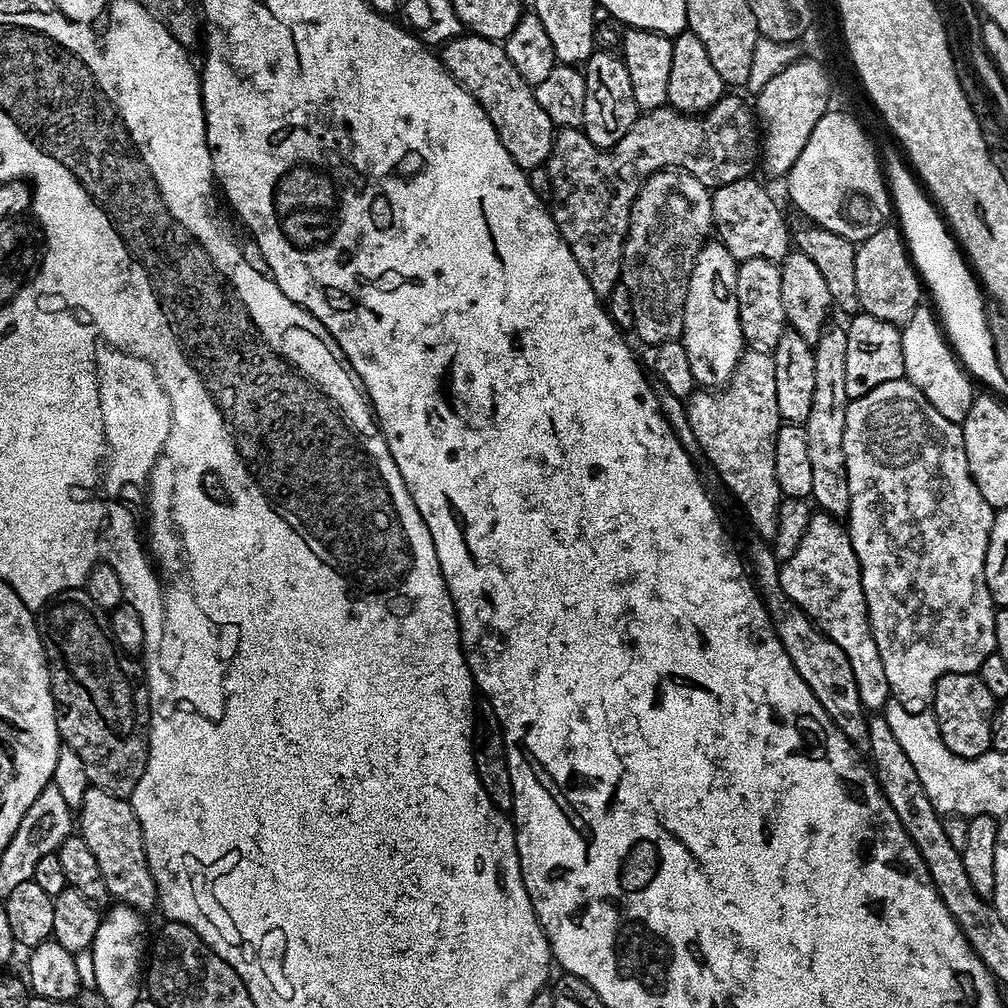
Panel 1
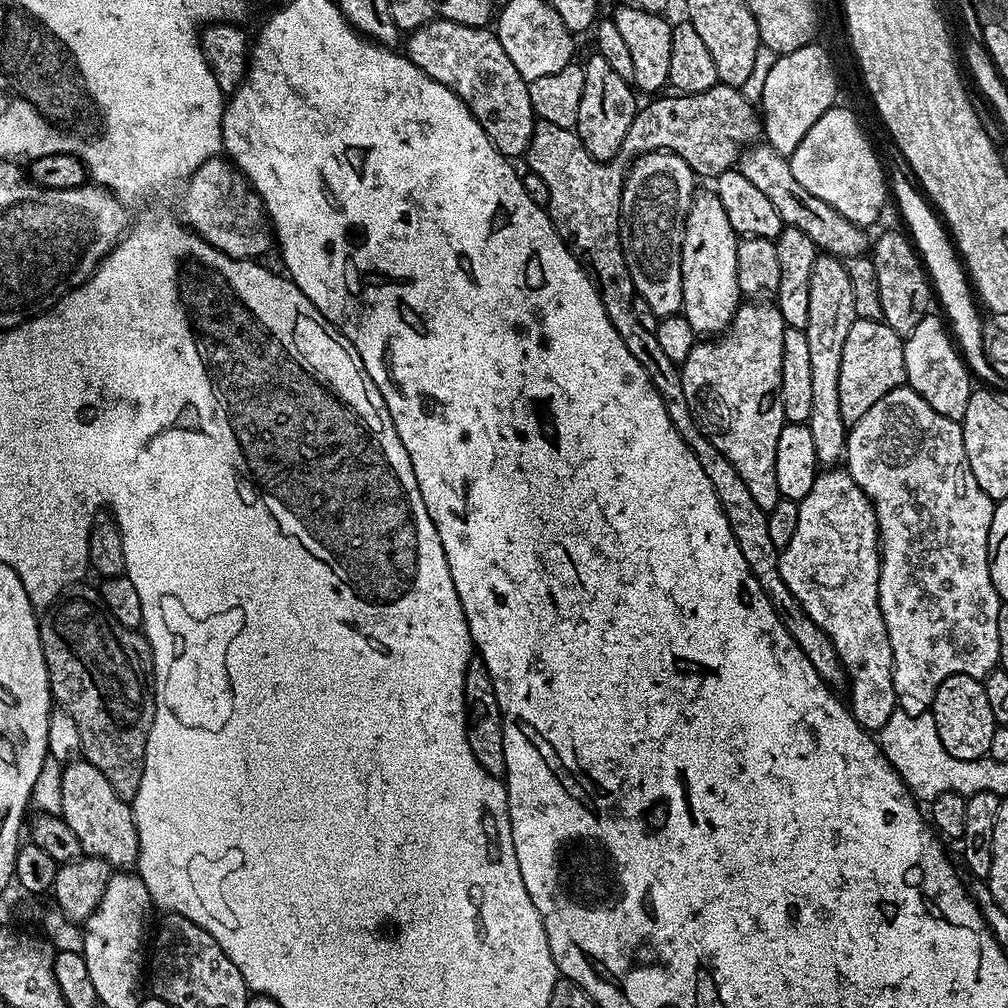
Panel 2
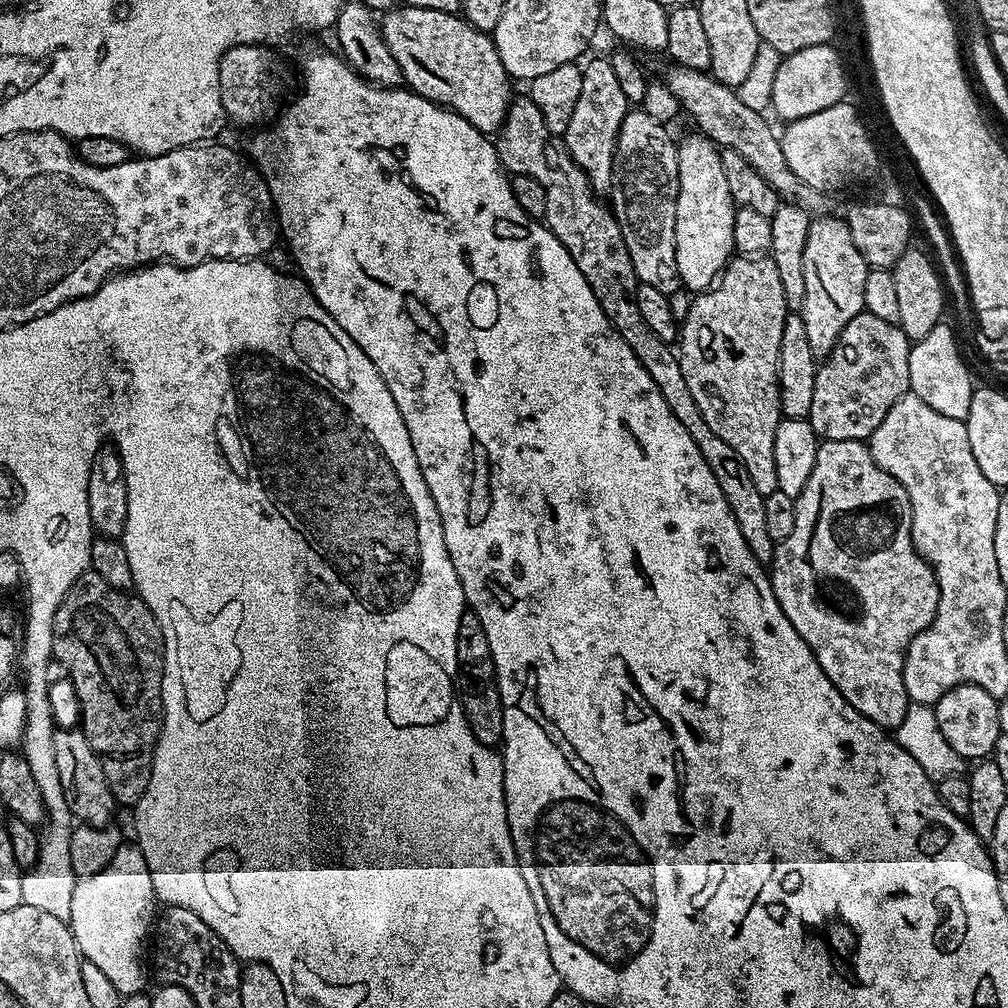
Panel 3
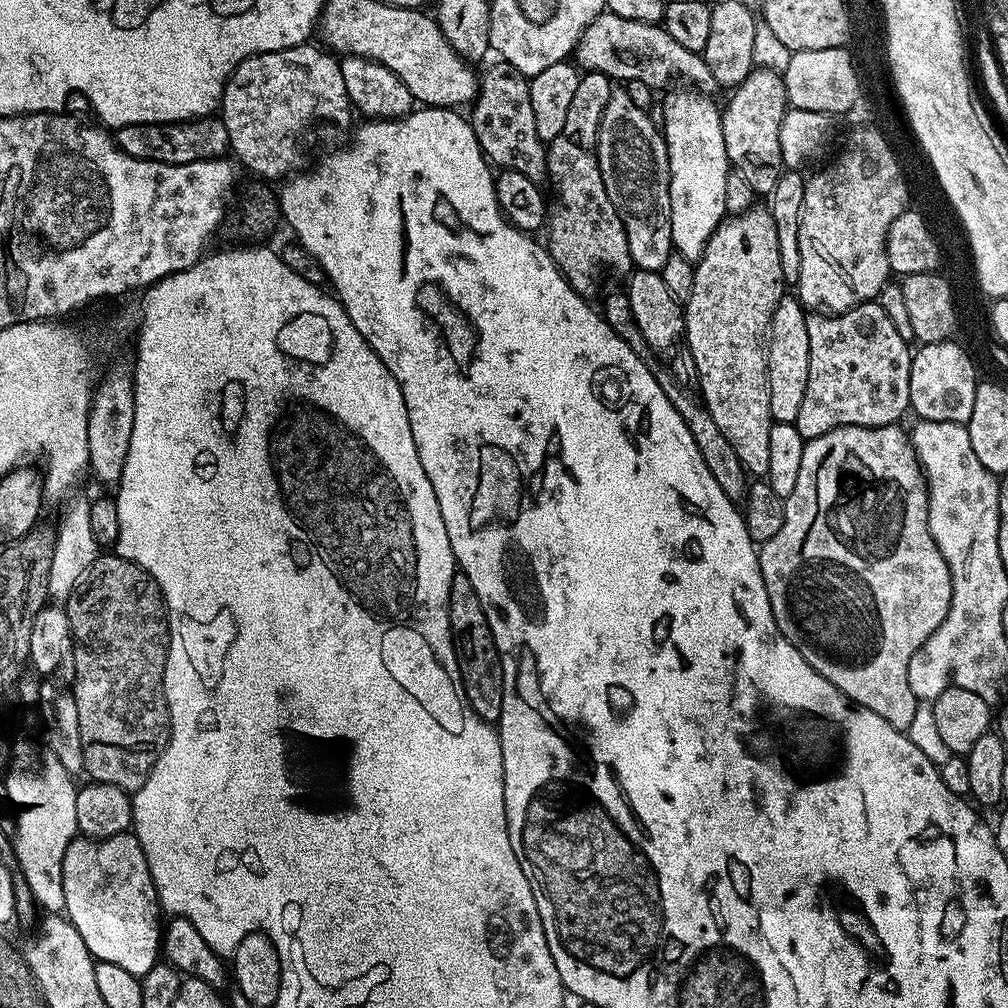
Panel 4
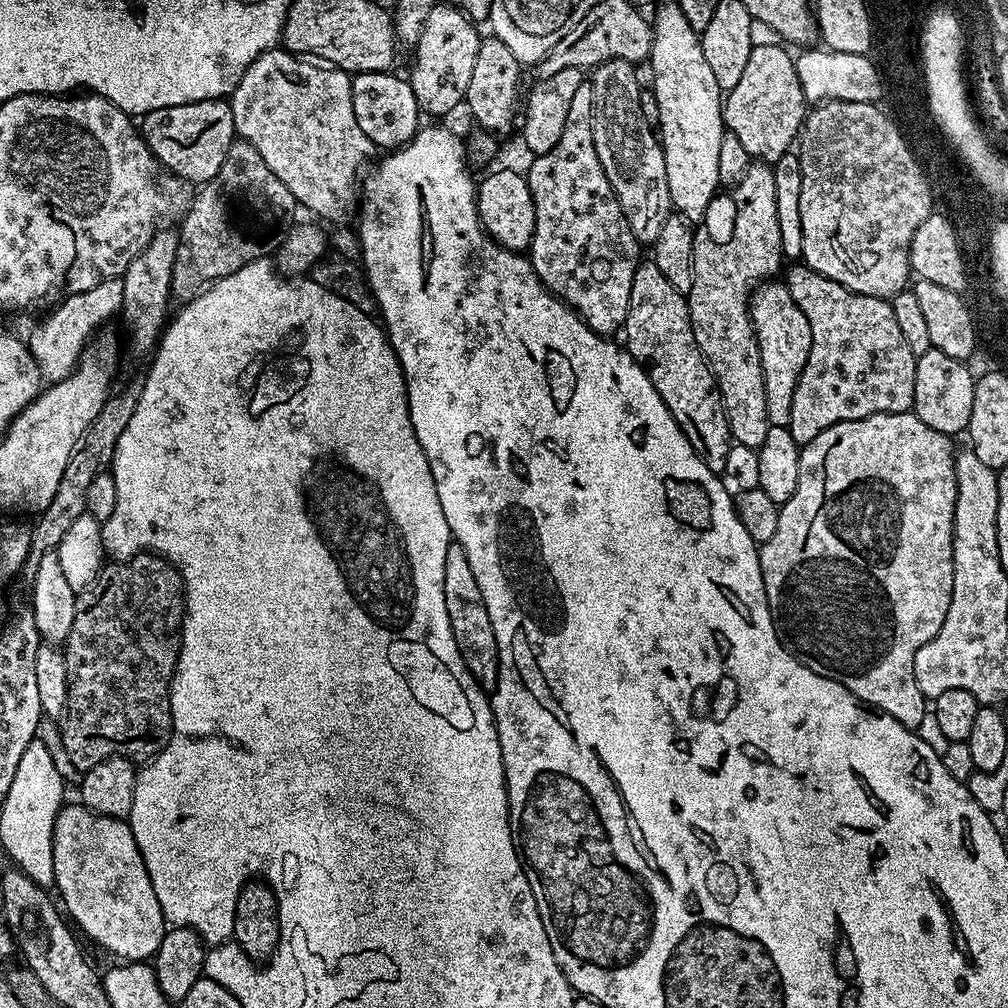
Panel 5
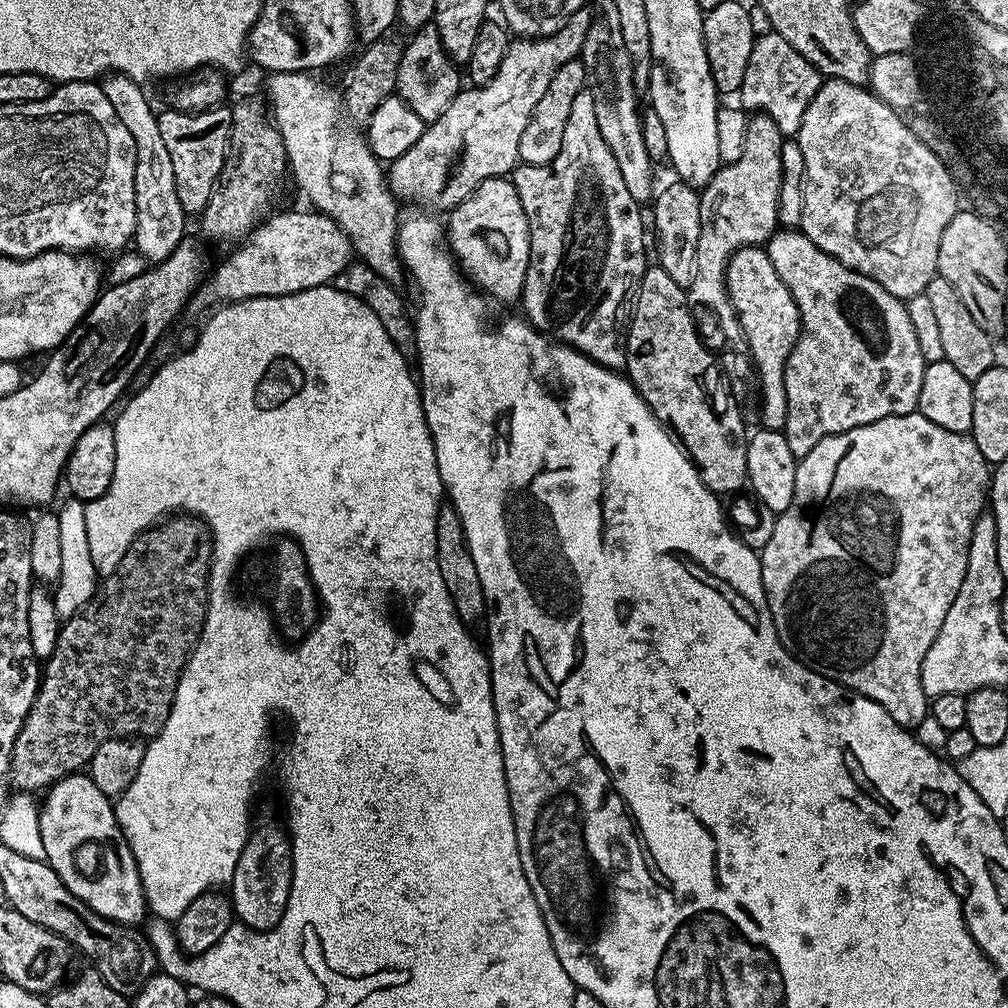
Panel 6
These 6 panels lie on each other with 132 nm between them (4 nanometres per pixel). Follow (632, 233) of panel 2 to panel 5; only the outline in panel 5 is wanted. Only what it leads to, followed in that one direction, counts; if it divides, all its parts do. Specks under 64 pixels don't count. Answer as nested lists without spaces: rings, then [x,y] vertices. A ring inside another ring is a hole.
[[[607,60],[591,69],[592,85],[592,133],[594,134],[594,150],[598,150],[598,162],[602,162],[602,170],[614,190],[620,203],[622,214],[634,234],[637,244],[651,246],[658,238],[658,230],[662,230],[662,222],[673,211],[670,190],[666,182],[666,158],[664,146],[660,143],[653,125],[646,122],[639,105],[639,94],[642,83],[636,77],[637,69],[629,60]]]

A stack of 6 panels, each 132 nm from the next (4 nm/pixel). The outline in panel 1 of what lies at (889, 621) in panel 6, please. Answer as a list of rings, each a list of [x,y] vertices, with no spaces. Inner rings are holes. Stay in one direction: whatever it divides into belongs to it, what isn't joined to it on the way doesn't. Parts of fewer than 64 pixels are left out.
[[[813,511],[810,526],[806,526],[806,534],[802,534],[802,542],[798,542],[798,550],[780,565],[780,585],[831,640],[842,646],[842,654],[846,654],[850,666],[854,666],[858,698],[862,698],[865,709],[883,709],[890,700],[890,682],[886,682],[886,670],[870,630],[858,554],[854,554],[847,527],[837,517]]]

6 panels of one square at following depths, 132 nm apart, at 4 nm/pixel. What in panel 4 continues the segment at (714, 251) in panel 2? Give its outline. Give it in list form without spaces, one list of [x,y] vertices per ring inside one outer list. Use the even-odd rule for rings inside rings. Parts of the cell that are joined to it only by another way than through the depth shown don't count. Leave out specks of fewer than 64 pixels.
[[[680,86],[677,92],[669,91],[668,97],[664,100],[664,124],[662,120],[662,131],[664,133],[664,141],[668,143],[668,169],[670,170],[670,234],[672,235],[673,249],[679,255],[685,256],[687,260],[693,262],[699,260],[700,255],[706,250],[706,242],[710,238],[710,234],[714,234],[716,227],[726,218],[726,178],[730,171],[728,155],[726,154],[726,142],[722,138],[722,115],[721,109],[717,106],[711,95],[705,94],[699,90],[693,90],[688,86]]]

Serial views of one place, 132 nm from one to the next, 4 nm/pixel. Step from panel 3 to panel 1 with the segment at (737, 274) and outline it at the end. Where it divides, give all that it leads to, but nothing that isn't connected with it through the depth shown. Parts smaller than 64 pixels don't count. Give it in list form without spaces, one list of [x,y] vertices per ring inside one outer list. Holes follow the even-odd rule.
[[[749,347],[744,355],[740,357],[738,366],[734,370],[734,374],[729,378],[728,383],[723,385],[719,390],[696,390],[692,395],[687,397],[686,407],[688,409],[688,421],[690,422],[690,430],[694,430],[694,438],[698,438],[700,443],[700,452],[705,456],[718,471],[721,472],[720,480],[728,487],[728,492],[734,499],[740,503],[740,508],[744,511],[744,516],[748,519],[748,524],[753,528],[755,535],[759,539],[771,541],[774,534],[778,530],[778,506],[782,499],[780,487],[778,486],[778,474],[774,474],[774,446],[778,438],[778,430],[782,423],[778,414],[778,386],[774,383],[774,358],[771,351],[761,350],[759,348]]]

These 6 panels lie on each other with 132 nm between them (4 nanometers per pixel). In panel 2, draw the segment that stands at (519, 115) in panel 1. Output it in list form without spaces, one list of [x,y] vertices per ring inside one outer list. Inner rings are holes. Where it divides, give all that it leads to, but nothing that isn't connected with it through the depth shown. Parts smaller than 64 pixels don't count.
[[[434,18],[407,37],[406,55],[434,82],[452,89],[452,93],[472,111],[490,142],[503,156],[523,157],[530,146],[537,114],[530,102],[529,81],[514,70],[495,31],[475,28],[443,18]]]

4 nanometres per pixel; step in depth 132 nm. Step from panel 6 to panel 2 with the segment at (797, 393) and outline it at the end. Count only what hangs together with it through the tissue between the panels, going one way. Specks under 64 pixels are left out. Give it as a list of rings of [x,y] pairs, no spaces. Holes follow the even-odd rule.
[[[856,319],[846,334],[846,346],[842,349],[842,370],[838,370],[838,410],[842,410],[845,425],[851,426],[890,390],[901,387],[907,381],[904,340],[883,320]]]

